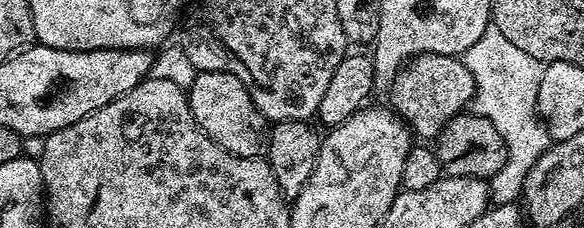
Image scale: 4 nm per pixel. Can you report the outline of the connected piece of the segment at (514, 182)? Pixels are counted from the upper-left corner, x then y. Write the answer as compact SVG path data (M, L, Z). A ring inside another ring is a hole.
M492 25L467 49L463 62L473 78L472 106L476 114L481 115L495 129L499 129L499 137L503 137L507 157L503 169L488 180L489 198L494 204L517 203L522 198L527 181L527 173L543 157L543 153L551 146L549 128L541 122L537 114L537 98L539 97L539 81L543 65L531 53L523 53L499 29Z

